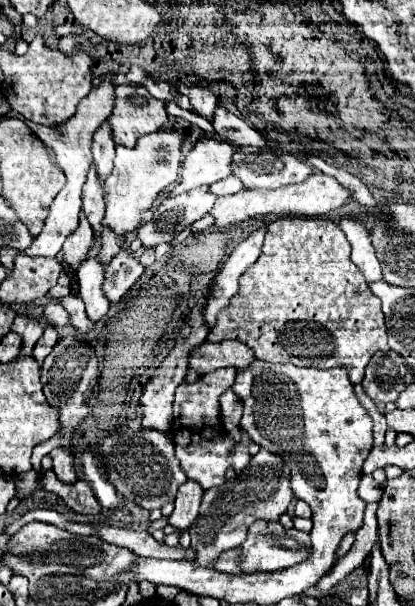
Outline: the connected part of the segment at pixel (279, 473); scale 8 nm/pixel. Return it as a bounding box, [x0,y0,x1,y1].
[190,448,294,566]

